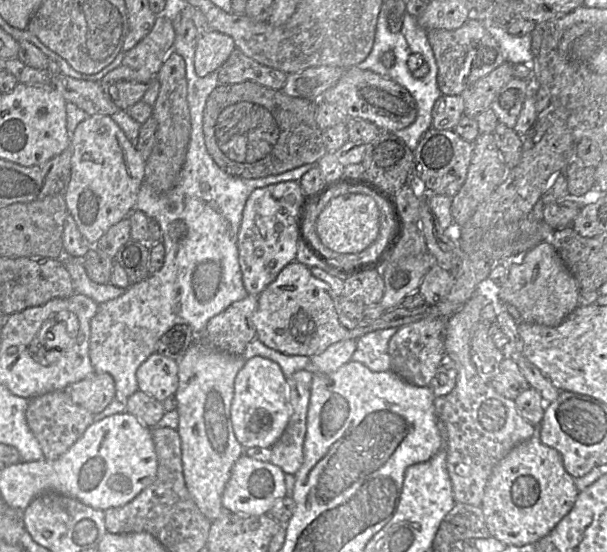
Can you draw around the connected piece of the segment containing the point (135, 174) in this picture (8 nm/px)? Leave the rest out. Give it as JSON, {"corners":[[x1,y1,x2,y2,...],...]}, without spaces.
{"corners":[[91,115,80,122,71,136,71,146,71,175,64,198,80,233,94,245,112,225,135,209,140,187,145,181,146,160,109,115]]}

